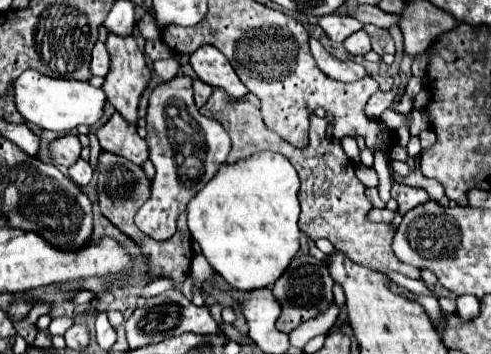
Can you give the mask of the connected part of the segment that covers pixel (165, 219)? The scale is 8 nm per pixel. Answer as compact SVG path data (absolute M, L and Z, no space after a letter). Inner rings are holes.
M177 75L153 89L147 107L147 145L149 159L155 167L155 179L149 201L137 211L135 225L153 239L169 239L175 233L175 221L185 211L187 199L203 187L211 175L227 161L231 139L223 125L207 115L201 115L193 103L193 79Z

